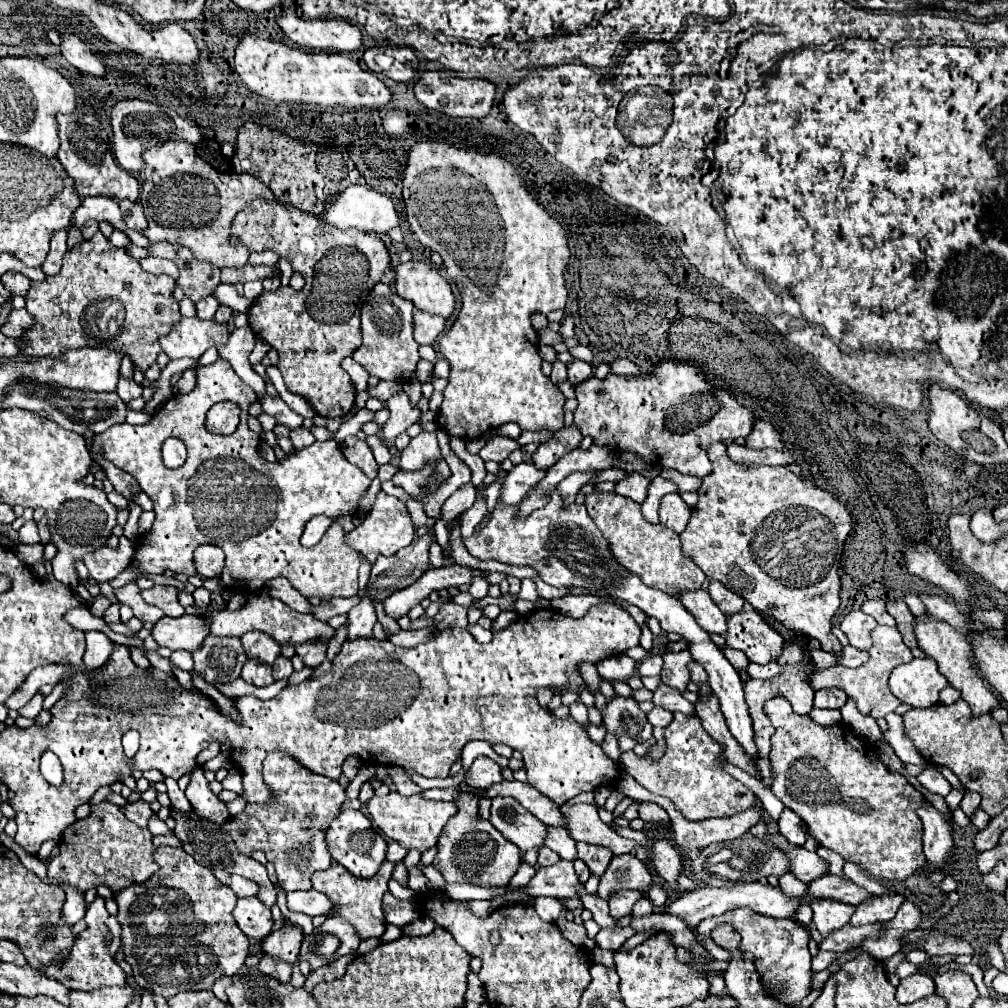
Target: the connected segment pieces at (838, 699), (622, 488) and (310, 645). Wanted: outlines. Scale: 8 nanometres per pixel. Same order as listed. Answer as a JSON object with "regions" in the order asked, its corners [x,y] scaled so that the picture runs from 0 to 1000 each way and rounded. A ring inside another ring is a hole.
{"regions":[[[[815,683],[810,687],[808,702],[835,702],[841,694],[839,687],[833,683]]],[[[627,468],[621,476],[611,480],[611,490],[619,492],[619,494],[625,494],[631,500],[637,500],[641,496],[641,490],[643,490],[643,480],[645,478],[639,472]]],[[[308,635],[308,637],[298,639],[294,643],[294,649],[302,655],[304,661],[315,663],[321,657],[321,653],[323,653],[323,643],[325,643],[323,635]]]]}

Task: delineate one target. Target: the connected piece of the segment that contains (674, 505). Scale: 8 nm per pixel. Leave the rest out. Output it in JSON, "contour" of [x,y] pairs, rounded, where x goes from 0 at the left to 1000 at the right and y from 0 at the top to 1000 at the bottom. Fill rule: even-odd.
{"contour":[[[661,490],[655,496],[655,518],[669,528],[677,528],[685,516],[685,502],[675,494],[675,490]]]}

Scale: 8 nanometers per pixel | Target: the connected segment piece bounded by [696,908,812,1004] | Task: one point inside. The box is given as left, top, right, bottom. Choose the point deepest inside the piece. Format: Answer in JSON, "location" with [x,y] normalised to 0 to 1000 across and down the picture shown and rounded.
{"location":[774,939]}

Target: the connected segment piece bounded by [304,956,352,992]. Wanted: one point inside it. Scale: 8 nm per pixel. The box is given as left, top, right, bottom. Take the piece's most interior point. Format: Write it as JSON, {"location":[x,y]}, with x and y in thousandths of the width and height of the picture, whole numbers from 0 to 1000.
{"location":[332,961]}

